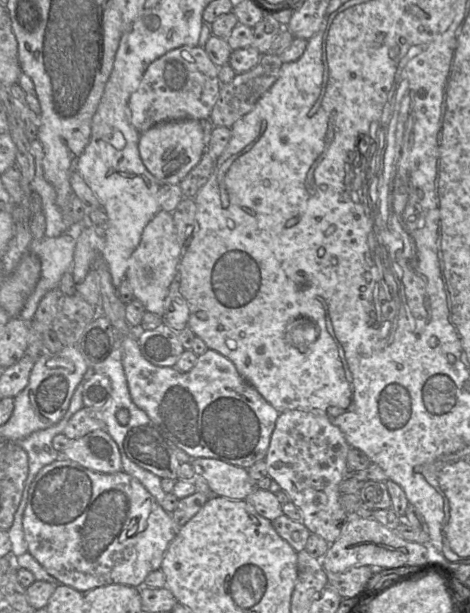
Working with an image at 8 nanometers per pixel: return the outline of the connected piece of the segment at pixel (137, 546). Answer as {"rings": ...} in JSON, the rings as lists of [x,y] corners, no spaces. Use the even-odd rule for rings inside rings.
{"rings":[[[65,457],[44,466],[32,481],[23,514],[23,531],[28,546],[27,552],[60,584],[70,586],[82,593],[110,584],[142,587],[147,575],[154,570],[160,569],[165,552],[178,532],[171,513],[167,513],[136,478],[123,471],[111,474],[95,472]]]}

